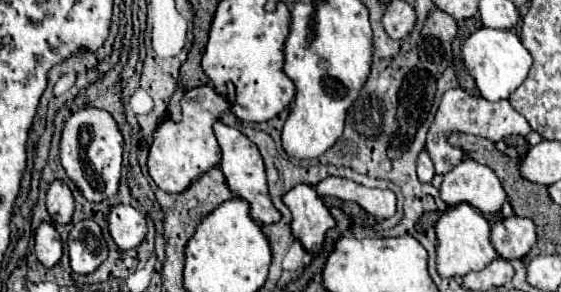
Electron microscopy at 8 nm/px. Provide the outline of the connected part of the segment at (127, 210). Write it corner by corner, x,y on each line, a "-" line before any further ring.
114,204
108,212
108,232
120,250
130,250
144,240
146,220
136,208
128,204

